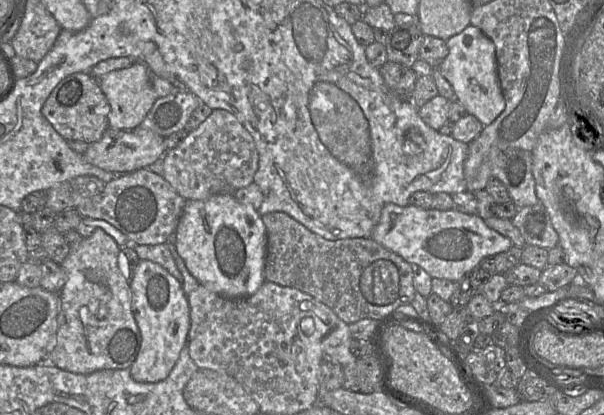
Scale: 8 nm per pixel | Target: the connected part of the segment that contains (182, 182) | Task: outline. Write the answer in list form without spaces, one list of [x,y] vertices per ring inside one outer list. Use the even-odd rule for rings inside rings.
[[[215,109],[176,147],[163,155],[162,177],[186,201],[234,194],[254,182],[258,152],[251,134],[229,111]]]

